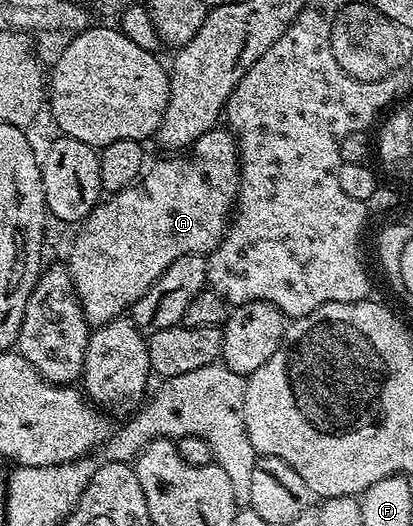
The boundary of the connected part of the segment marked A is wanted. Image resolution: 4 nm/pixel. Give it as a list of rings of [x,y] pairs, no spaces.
[[[224,127],[212,128],[210,132],[203,134],[203,138],[197,140],[189,155],[193,156],[186,160],[159,161],[153,169],[150,167],[140,177],[138,183],[102,199],[76,229],[77,237],[73,240],[67,267],[81,309],[90,325],[100,326],[124,317],[133,304],[139,302],[139,298],[143,298],[147,290],[151,290],[159,274],[163,274],[163,270],[167,270],[167,266],[171,266],[175,258],[208,254],[225,236],[241,185],[237,137]]]

